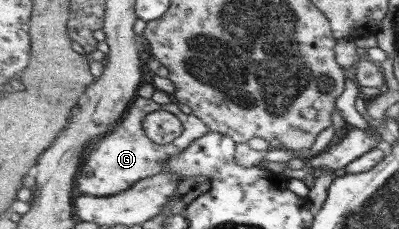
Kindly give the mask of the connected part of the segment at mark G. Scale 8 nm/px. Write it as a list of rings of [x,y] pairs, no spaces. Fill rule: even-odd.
[[[139,96],[127,109],[127,113],[125,113],[120,123],[115,126],[115,129],[112,129],[103,139],[97,140],[87,153],[76,179],[78,189],[83,194],[97,197],[121,193],[126,189],[132,188],[137,182],[141,182],[143,178],[150,178],[165,171],[169,160],[173,159],[175,155],[179,155],[179,153],[187,151],[193,143],[197,143],[199,139],[209,135],[210,131],[210,127],[199,117],[194,114],[185,115],[179,109],[177,102],[160,105],[153,99]],[[155,111],[169,111],[169,113],[179,117],[179,120],[183,123],[184,130],[176,141],[161,145],[153,142],[145,134],[143,121],[145,121],[147,115]]]

